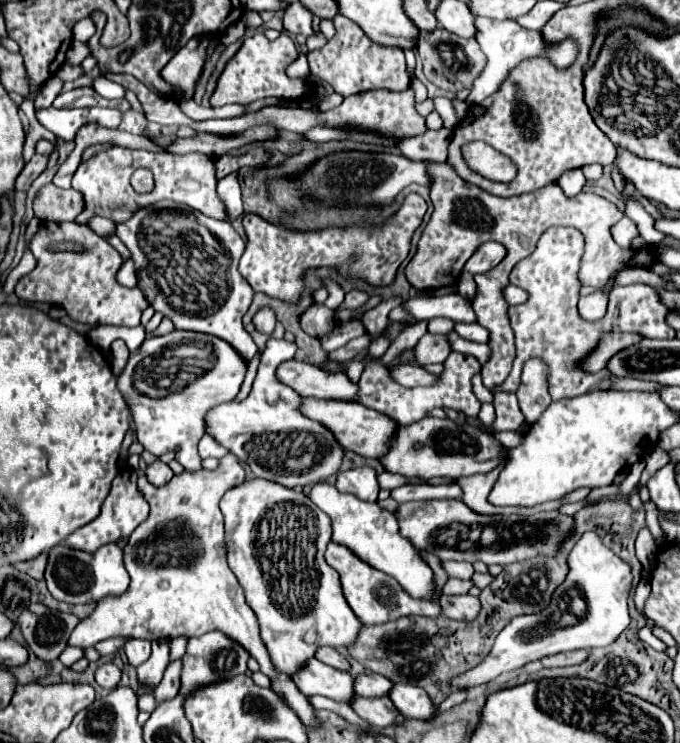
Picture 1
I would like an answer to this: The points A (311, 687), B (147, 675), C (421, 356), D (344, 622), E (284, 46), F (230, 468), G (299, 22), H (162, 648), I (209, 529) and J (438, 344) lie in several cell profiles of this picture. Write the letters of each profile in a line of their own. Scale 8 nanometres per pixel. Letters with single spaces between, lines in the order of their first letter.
A
B H
C J
D
E
F I
G

